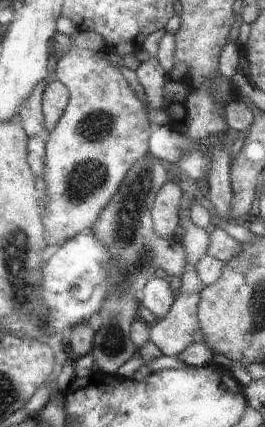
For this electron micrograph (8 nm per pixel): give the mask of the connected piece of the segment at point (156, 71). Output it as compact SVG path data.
M151 56L149 61L141 63L135 72L144 90L146 104L155 111L162 110L167 73L161 64Z

